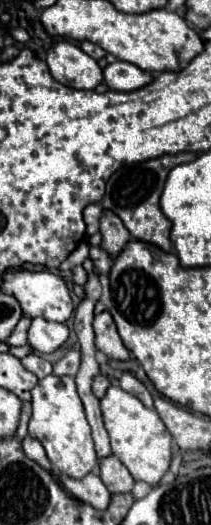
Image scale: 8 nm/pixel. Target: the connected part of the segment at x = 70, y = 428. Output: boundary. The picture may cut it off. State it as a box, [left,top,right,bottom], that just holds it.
[29,374,97,480]

